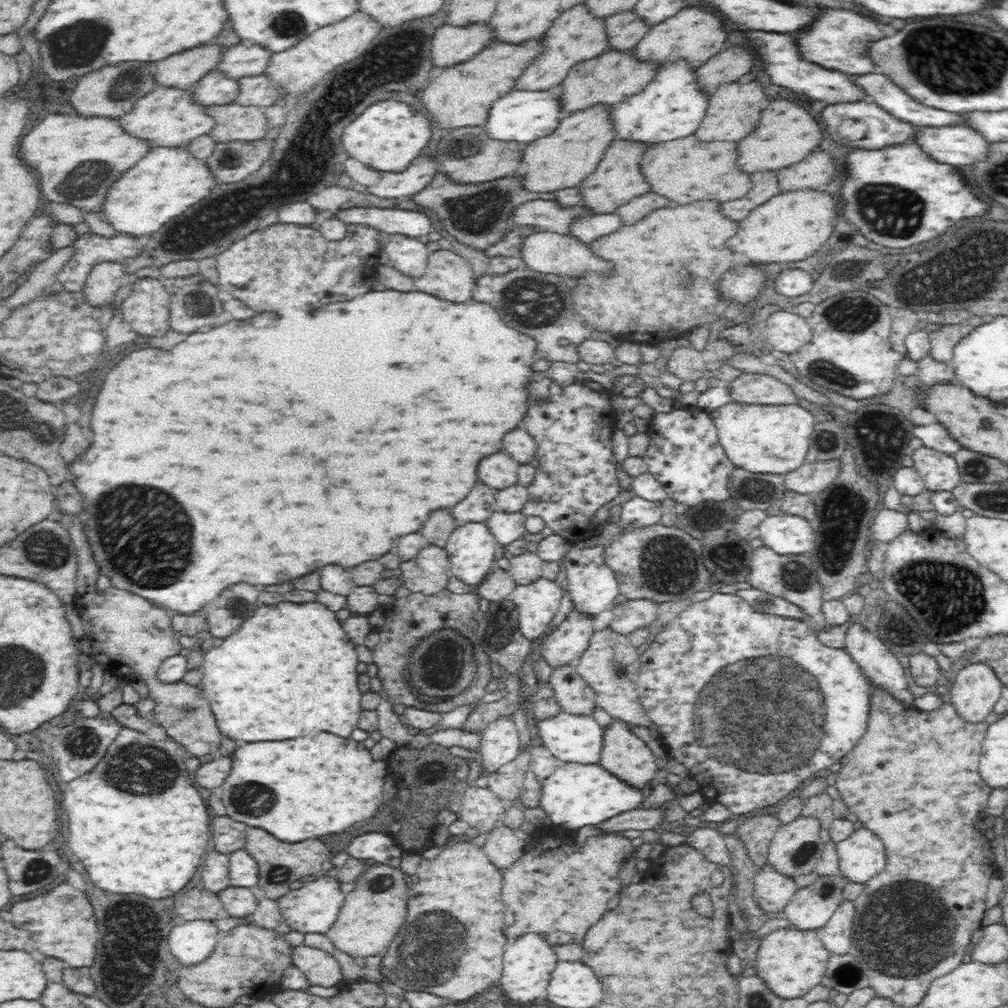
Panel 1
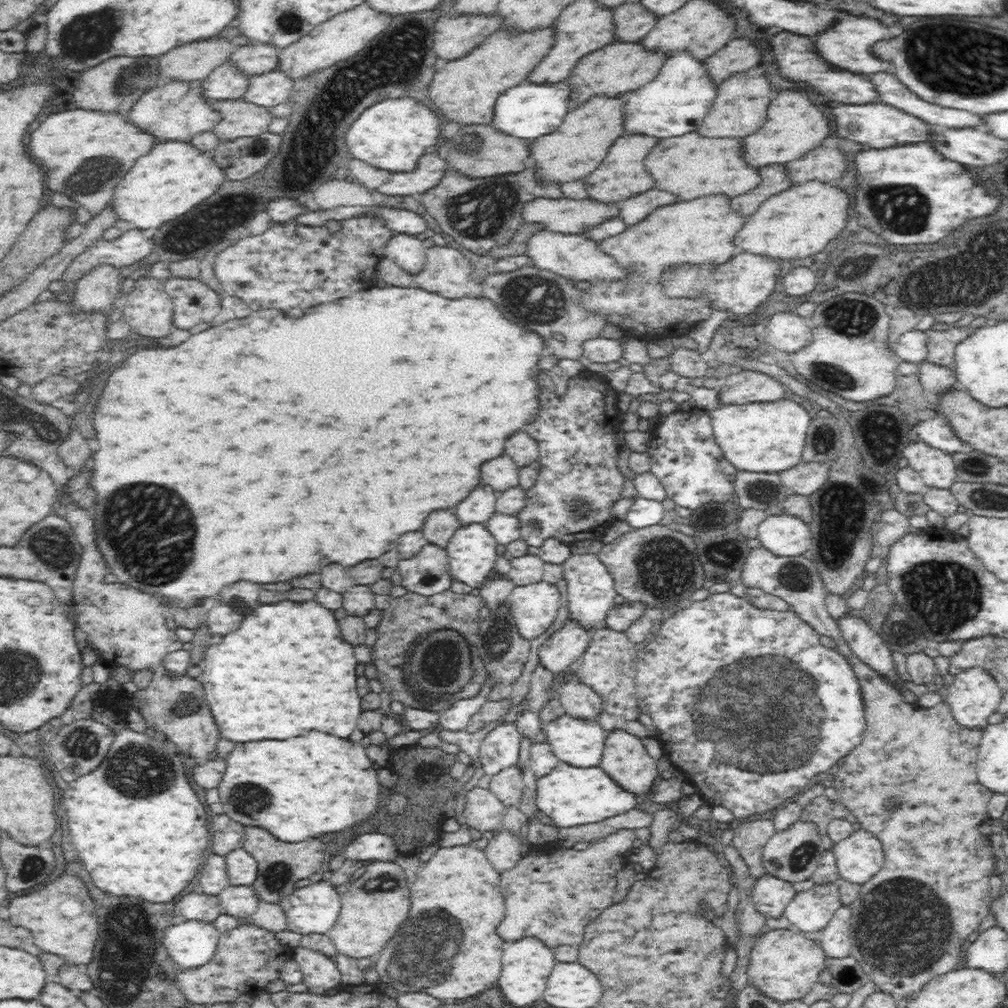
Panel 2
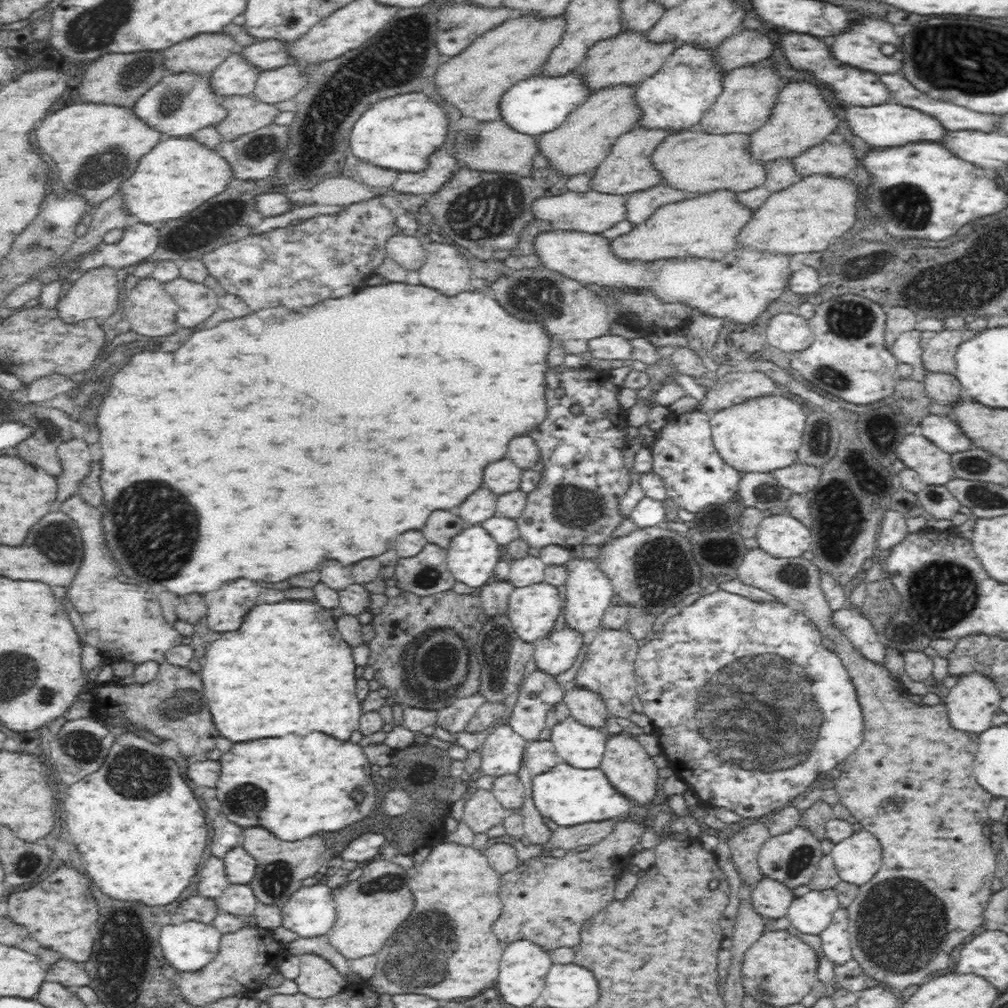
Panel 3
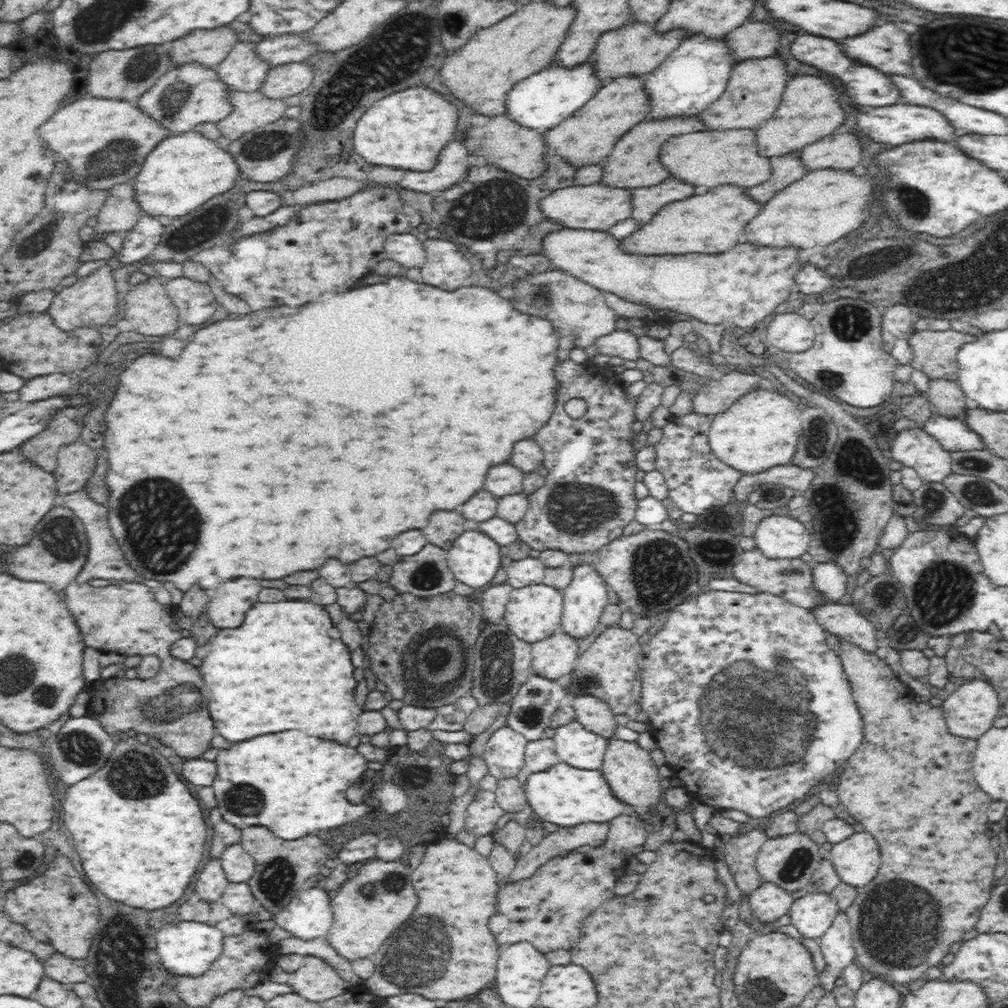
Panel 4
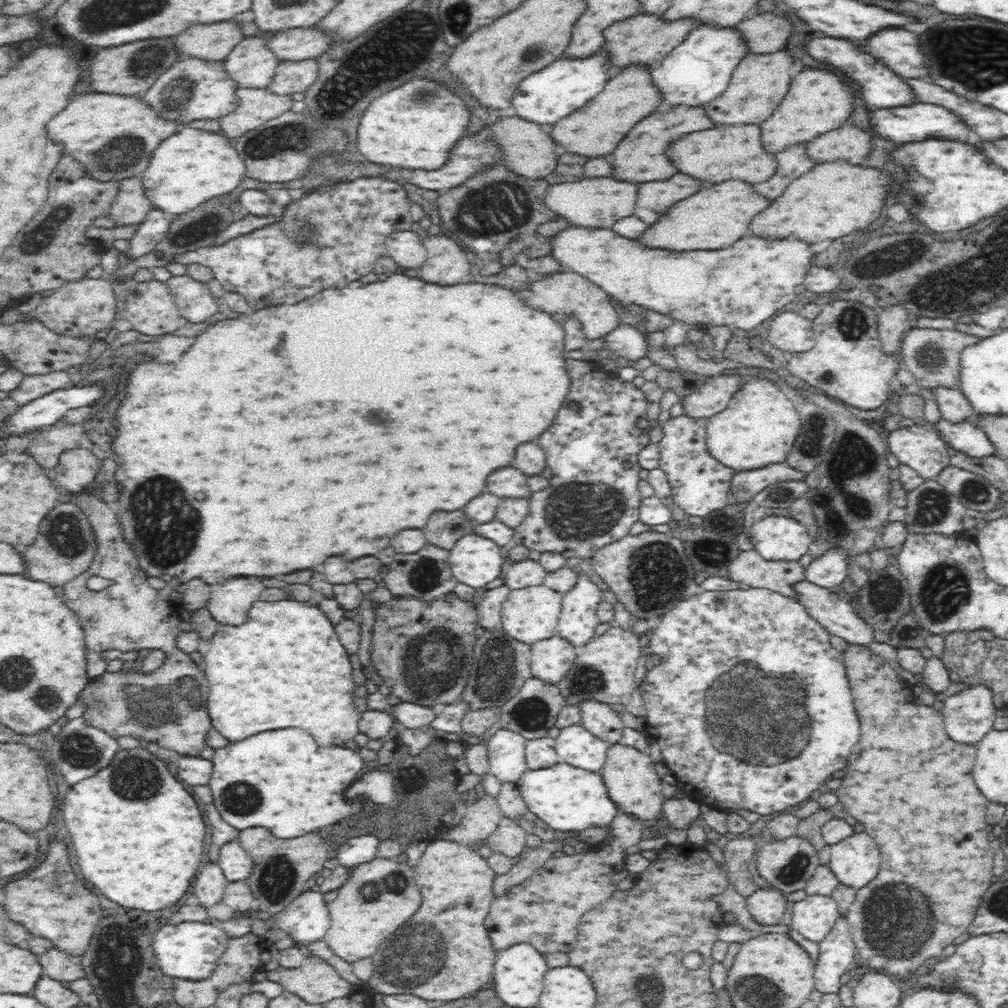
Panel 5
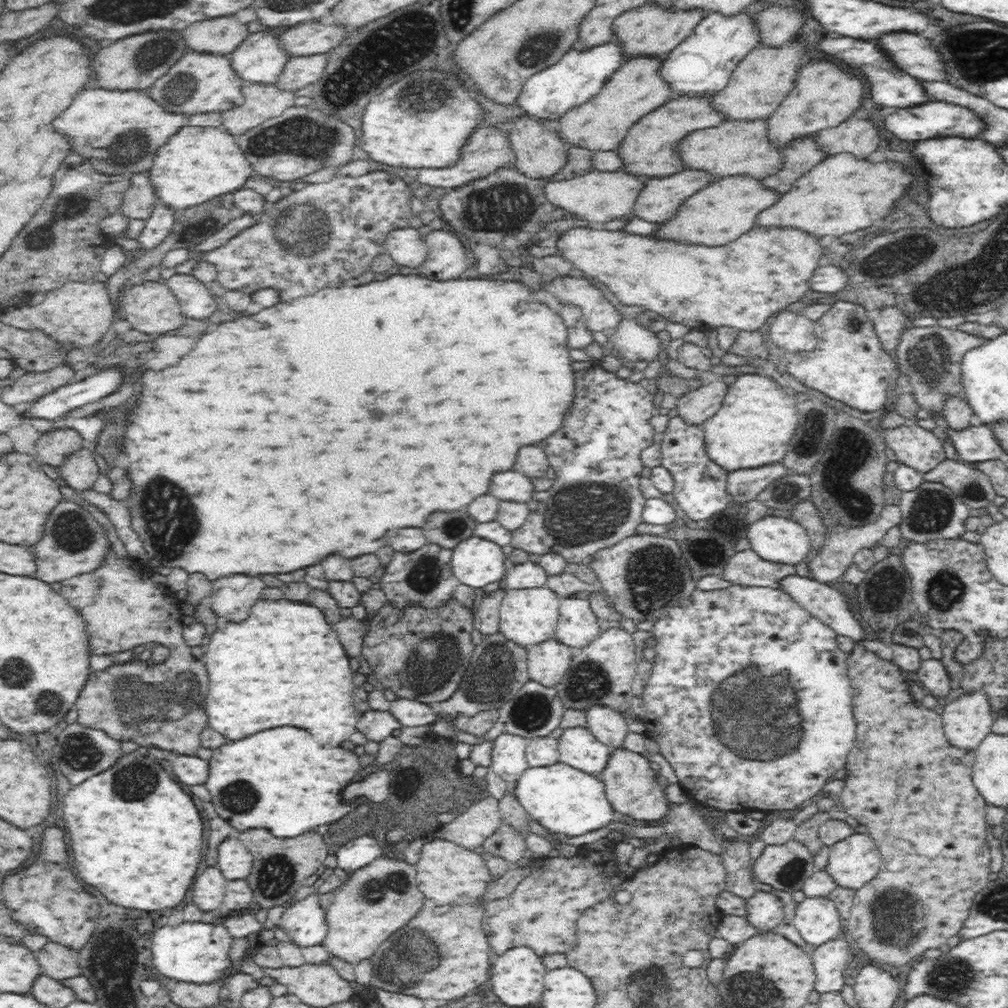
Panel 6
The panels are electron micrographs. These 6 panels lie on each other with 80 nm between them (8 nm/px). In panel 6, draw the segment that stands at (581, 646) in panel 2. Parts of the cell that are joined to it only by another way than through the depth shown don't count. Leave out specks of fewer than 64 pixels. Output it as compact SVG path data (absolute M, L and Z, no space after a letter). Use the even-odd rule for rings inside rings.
M556 638L532 645L527 660L530 679L546 687L556 687L570 670L574 652L574 648Z

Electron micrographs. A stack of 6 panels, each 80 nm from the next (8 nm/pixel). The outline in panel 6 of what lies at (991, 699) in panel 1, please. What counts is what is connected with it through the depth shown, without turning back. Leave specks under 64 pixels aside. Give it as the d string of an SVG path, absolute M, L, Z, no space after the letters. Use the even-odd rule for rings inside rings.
M986 690L965 692L944 706L941 714L944 730L952 745L974 750L992 732L995 719L988 702L990 696Z

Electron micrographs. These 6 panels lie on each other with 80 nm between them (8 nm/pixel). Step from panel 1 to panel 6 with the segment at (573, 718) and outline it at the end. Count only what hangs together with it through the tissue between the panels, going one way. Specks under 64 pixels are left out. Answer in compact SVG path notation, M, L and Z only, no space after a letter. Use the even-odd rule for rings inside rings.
M585 726L565 728L557 738L559 760L578 770L596 775L606 766L612 749L600 742Z

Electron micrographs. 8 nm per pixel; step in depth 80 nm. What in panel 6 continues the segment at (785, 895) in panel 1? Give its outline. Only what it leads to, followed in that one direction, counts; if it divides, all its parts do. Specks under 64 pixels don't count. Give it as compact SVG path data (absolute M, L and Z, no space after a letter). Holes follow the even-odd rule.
M756 891L751 897L748 896L746 920L752 923L753 927L759 928L762 932L774 930L782 924L784 918L784 903L776 892Z

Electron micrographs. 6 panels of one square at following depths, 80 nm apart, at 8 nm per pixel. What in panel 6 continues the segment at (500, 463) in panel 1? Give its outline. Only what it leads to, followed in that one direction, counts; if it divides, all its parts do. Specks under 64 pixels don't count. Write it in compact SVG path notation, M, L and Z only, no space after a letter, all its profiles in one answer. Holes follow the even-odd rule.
M514 470L498 472L490 478L490 492L501 501L528 502L534 491L531 478Z

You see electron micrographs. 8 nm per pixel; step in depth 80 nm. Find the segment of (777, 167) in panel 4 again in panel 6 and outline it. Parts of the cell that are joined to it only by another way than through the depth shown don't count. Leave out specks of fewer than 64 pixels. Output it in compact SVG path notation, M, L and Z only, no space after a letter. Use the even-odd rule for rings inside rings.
M814 136L799 139L780 150L782 168L772 176L761 180L761 185L774 194L783 195L790 190L792 183L820 164L826 156L814 143Z

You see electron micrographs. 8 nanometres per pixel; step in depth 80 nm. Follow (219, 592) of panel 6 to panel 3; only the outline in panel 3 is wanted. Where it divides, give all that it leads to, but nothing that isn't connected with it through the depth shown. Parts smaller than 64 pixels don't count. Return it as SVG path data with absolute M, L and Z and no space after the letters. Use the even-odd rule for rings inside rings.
M236 580L223 586L207 606L204 621L208 628L218 632L240 628L242 618L252 610L252 606L256 606L256 590L260 590L258 582L248 580Z

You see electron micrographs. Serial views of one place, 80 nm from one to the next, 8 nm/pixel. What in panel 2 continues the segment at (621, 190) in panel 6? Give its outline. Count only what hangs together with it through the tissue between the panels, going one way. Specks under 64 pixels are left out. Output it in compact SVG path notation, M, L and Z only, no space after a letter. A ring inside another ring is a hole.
M536 198L522 206L522 220L524 223L542 224L542 228L556 233L580 234L586 227L598 224L606 218L618 217L618 209L618 204L601 205L591 198Z

